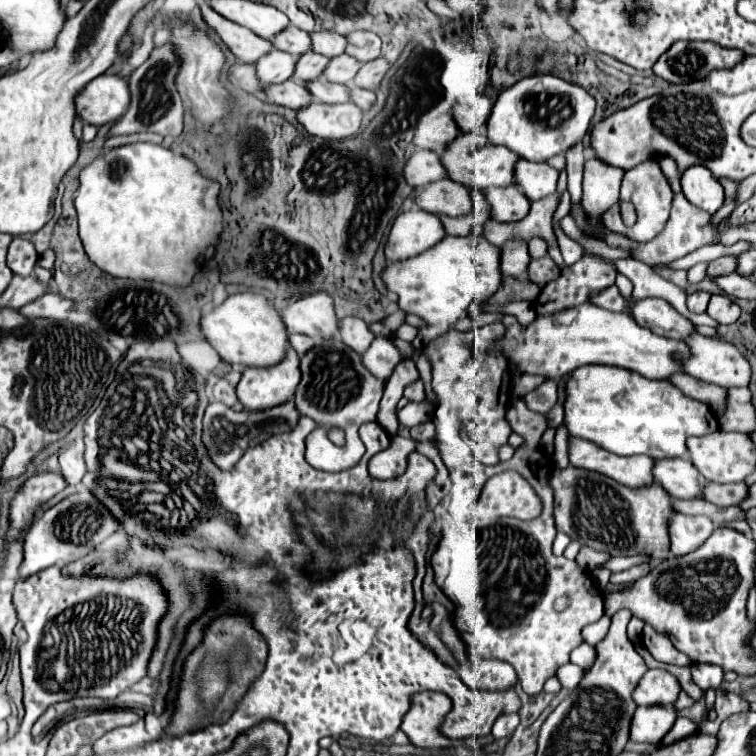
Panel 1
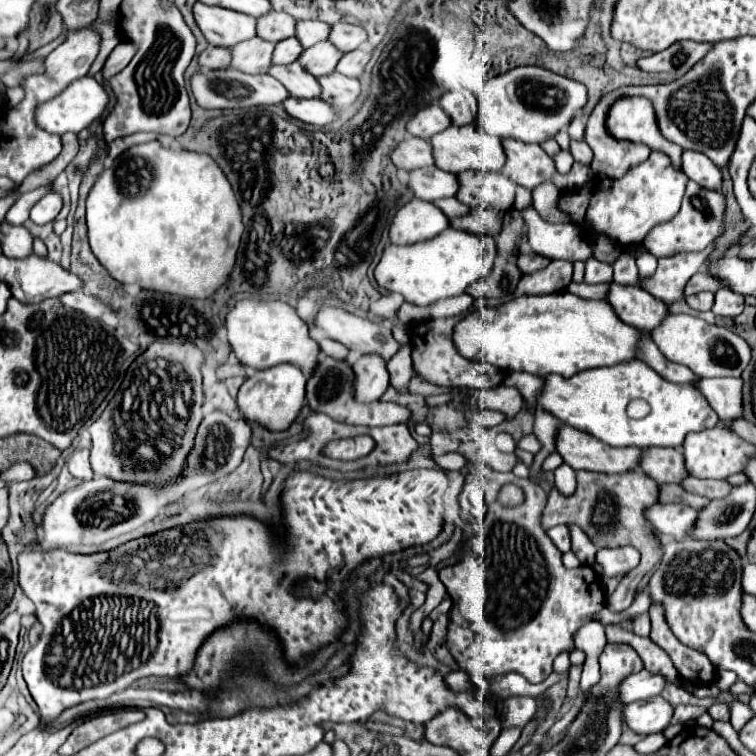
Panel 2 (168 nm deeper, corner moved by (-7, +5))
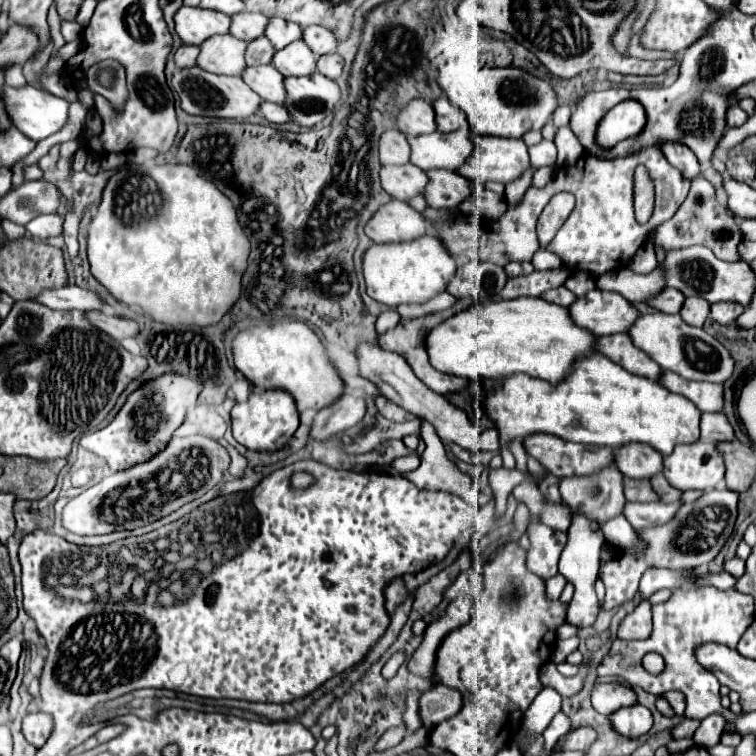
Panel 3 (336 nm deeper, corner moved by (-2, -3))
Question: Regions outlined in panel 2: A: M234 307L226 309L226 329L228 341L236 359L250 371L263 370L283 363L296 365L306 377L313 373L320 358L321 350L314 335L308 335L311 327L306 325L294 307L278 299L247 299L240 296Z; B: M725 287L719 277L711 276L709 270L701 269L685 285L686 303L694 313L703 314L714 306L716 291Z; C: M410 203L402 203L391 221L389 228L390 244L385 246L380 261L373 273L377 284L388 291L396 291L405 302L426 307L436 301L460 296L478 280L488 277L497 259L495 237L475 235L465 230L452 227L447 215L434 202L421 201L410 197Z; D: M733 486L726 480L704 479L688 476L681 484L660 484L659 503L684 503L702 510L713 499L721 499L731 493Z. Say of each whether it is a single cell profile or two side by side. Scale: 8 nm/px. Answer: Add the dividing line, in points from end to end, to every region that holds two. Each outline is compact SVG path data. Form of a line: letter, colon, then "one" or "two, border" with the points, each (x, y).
A: one
B: two, border (715, 293), (709, 290), (702, 290), (685, 296)
C: two, border (451, 226), (448, 226), (438, 235), (428, 240), (409, 244), (390, 243)
D: two, border (681, 484), (686, 490), (710, 500)

